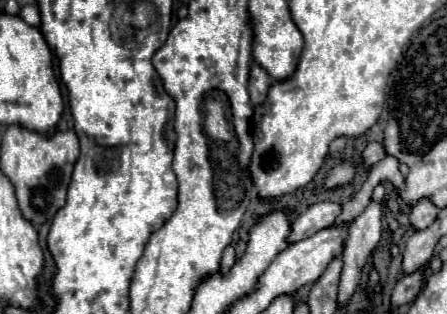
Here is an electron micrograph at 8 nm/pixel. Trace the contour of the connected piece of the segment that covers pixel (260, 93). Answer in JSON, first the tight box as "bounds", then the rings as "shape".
{"bounds":[249,63,273,105],"shape":[[[253,63],[251,77],[249,77],[249,93],[251,93],[253,105],[261,105],[267,99],[267,91],[269,91],[271,83],[273,83],[273,79],[267,75],[267,71],[263,67],[259,67],[257,63]]]}

